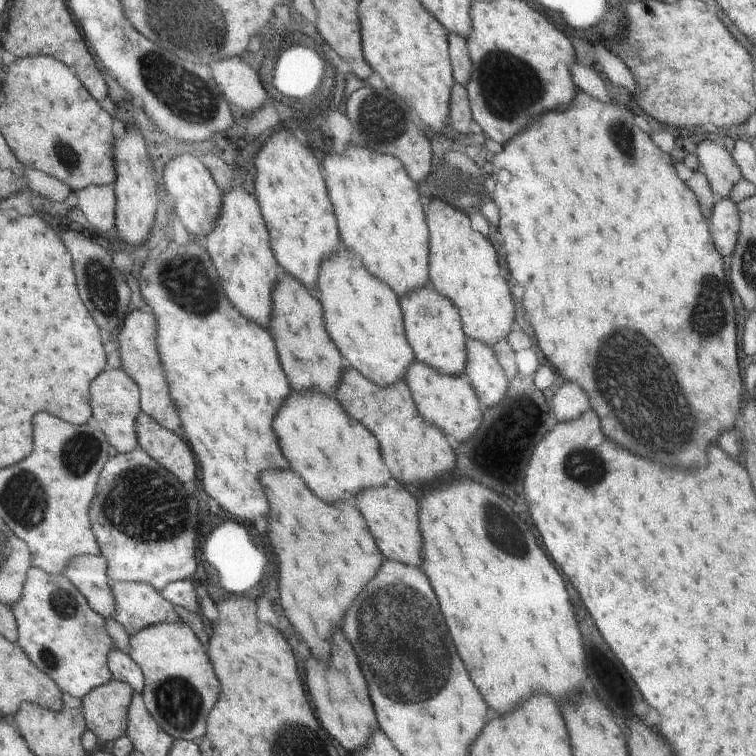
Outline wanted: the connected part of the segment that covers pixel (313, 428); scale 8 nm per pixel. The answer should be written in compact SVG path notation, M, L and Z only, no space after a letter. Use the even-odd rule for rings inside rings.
M294 392L294 398L290 398L290 402L282 406L282 414L278 414L278 438L282 438L282 450L286 450L286 458L290 458L290 468L302 474L302 478L310 482L310 490L314 490L318 498L326 498L326 502L352 498L362 488L380 486L390 480L378 440L368 428L344 412L334 394Z

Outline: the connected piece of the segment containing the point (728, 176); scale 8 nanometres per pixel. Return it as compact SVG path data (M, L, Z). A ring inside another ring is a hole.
M702 141L696 148L696 156L716 197L729 197L734 185L743 178L731 152L720 141Z

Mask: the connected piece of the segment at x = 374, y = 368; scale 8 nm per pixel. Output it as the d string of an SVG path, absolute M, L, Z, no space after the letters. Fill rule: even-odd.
M350 249L338 250L330 257L330 262L322 266L322 286L318 286L318 298L322 298L322 306L326 306L326 326L330 326L330 338L342 346L342 354L346 354L346 364L366 374L378 386L390 386L404 381L408 370L416 362L416 354L410 346L408 335L405 333L404 314L401 310L400 298L396 298L393 287L386 282L374 278L364 266L359 256Z

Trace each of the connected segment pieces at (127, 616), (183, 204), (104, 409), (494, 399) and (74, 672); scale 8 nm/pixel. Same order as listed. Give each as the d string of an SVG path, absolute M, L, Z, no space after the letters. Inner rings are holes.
M112 580L117 596L115 619L133 637L158 623L182 623L177 606L153 584Z
M189 151L176 157L166 167L163 182L165 192L171 194L175 199L173 211L176 218L180 218L184 222L192 235L199 238L200 232L205 236L212 233L214 225L217 225L217 220L221 216L224 193L214 178L213 172L202 160L200 152Z
M109 367L106 374L93 382L94 423L108 435L110 444L120 453L131 453L141 448L137 431L138 417L141 416L141 386L124 368Z
M467 336L466 350L464 376L488 408L496 406L506 394L510 378L491 346Z
M34 565L29 572L24 598L12 607L21 628L18 642L64 692L83 700L94 689L114 680L109 656L118 648L106 628L106 617L94 610L86 595L64 573L52 574Z

